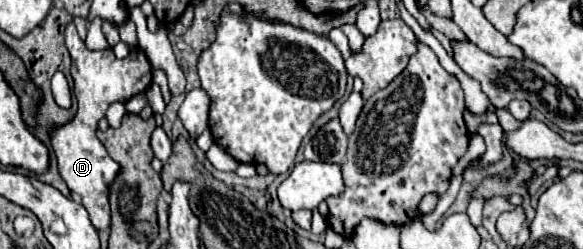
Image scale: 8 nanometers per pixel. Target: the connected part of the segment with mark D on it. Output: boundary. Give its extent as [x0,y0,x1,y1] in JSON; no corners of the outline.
[51,22,153,230]

